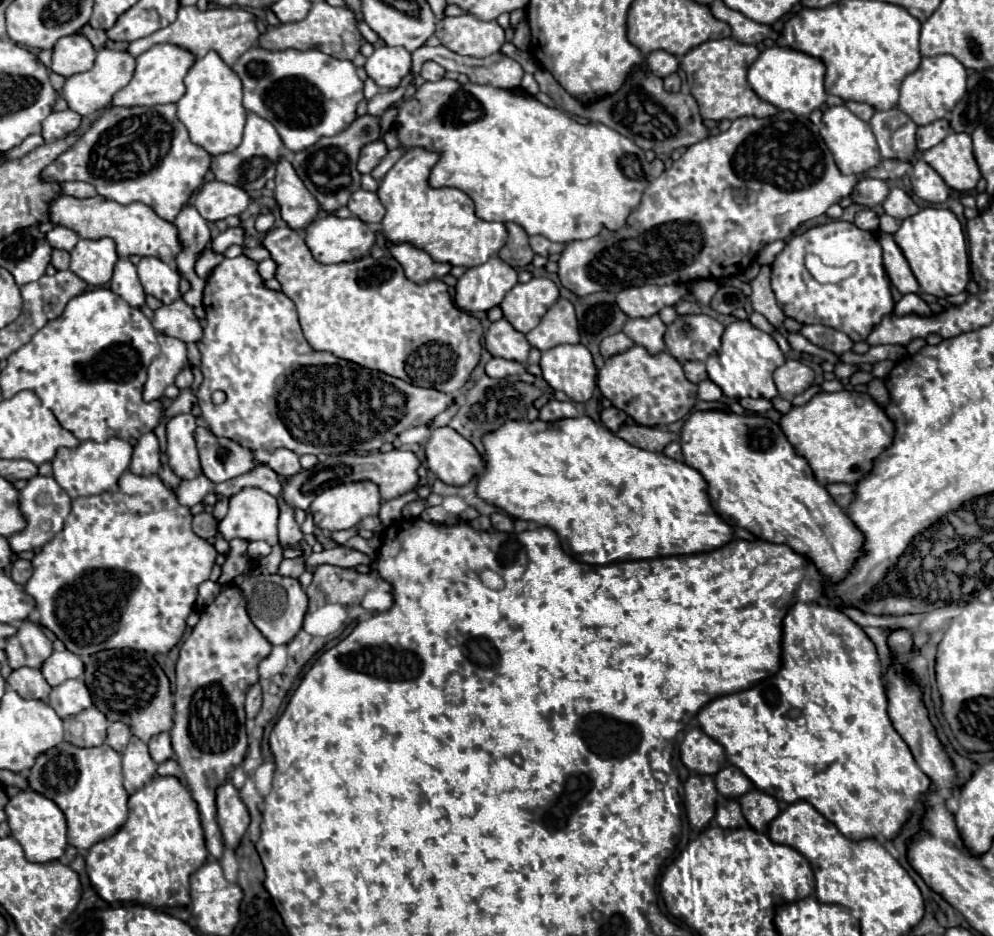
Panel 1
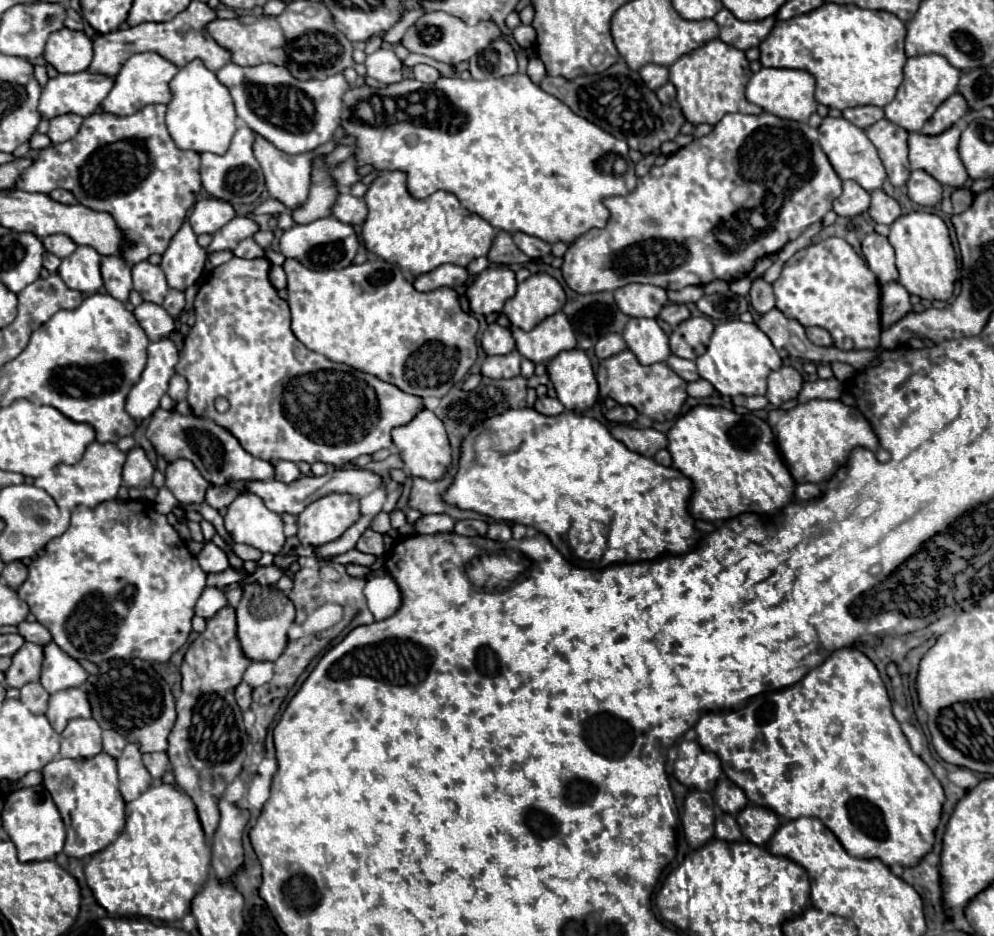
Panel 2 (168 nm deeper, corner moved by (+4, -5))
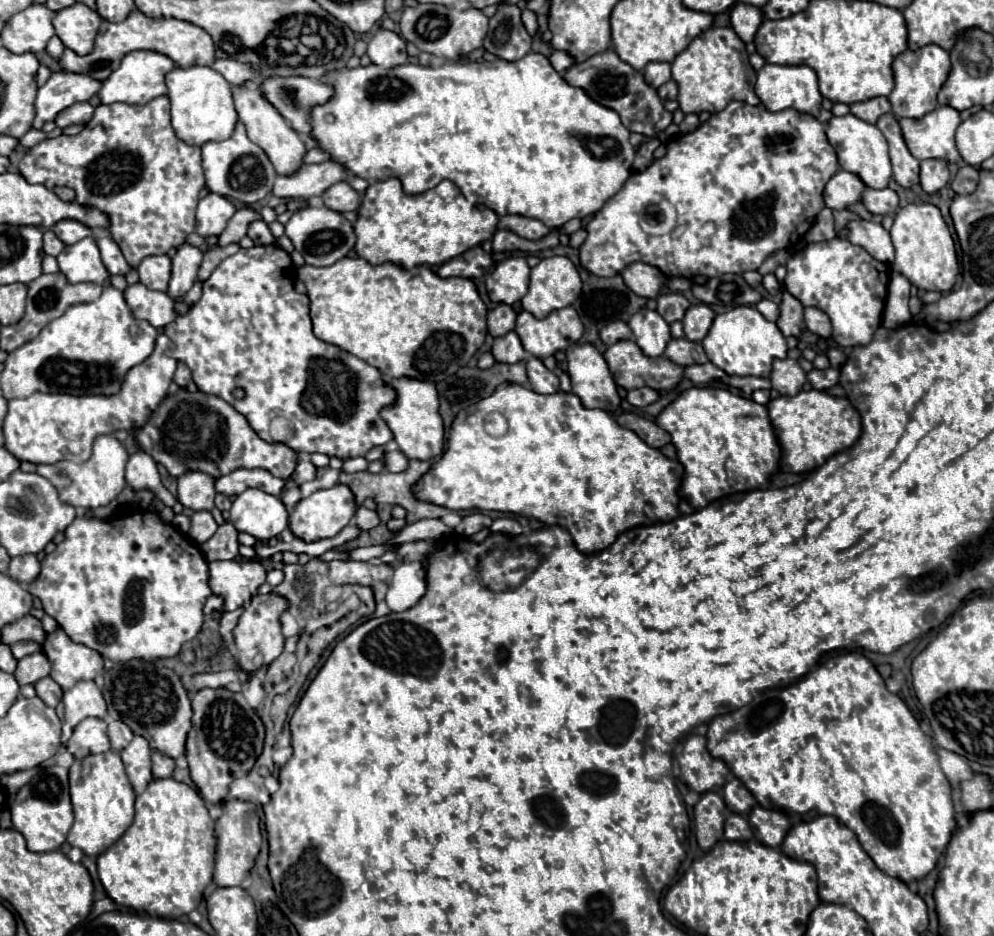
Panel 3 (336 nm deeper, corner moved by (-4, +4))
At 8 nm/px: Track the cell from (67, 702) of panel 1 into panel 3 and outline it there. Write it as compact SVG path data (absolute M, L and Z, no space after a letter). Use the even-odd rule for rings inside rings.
M79 681L63 693L63 735L61 745L67 745L73 727L85 717L105 717L105 699L93 681Z

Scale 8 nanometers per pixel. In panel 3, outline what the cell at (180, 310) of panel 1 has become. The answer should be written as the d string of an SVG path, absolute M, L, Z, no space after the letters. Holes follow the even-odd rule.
M137 283L127 287L125 299L137 319L149 321L155 329L163 329L171 321L177 319L175 313L175 301L161 291L147 289L145 285Z

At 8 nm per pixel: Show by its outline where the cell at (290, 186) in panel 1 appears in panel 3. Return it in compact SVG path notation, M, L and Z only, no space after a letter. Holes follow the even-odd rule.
M249 83L243 87L233 87L233 99L235 99L235 109L239 115L239 121L247 127L247 135L253 143L257 143L269 157L269 161L273 163L275 171L279 175L291 177L295 175L305 163L303 157L307 153L305 143L301 141L301 137L291 129L291 125L277 113L277 109L273 109L273 105L269 105L265 101L265 97L261 95L261 91L257 89L257 85Z

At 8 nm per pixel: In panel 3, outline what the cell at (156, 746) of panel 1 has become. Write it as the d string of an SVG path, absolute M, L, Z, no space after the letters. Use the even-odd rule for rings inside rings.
M153 751L151 759L153 759L153 777L171 777L175 769L175 761L171 757Z

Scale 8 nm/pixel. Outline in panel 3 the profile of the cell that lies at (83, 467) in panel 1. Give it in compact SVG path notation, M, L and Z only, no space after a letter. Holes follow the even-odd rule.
M101 435L95 439L93 455L85 463L73 461L59 461L53 465L39 465L37 473L51 481L51 485L59 491L59 499L73 507L81 509L97 509L101 505L111 503L127 485L125 481L125 461L129 453L125 451L123 443L117 441L113 435Z

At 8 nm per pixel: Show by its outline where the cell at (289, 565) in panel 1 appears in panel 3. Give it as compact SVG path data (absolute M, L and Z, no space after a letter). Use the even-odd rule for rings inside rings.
M231 559L209 563L209 587L225 599L225 611L235 611L251 601L265 583L265 577L267 569L259 561Z

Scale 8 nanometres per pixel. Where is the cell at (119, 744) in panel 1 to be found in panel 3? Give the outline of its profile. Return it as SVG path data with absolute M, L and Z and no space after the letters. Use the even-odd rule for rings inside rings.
M109 721L109 741L115 751L125 749L125 745L133 739L131 729L123 721Z

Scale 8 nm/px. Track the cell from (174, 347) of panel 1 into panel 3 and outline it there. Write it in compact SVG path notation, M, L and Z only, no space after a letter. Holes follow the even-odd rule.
M161 333L155 343L155 351L137 367L133 367L117 397L73 397L67 393L33 393L25 399L11 399L9 413L3 423L5 449L19 461L35 465L51 465L57 461L87 461L93 441L99 435L113 435L119 429L141 429L159 407L173 381L177 359L171 357L173 341Z

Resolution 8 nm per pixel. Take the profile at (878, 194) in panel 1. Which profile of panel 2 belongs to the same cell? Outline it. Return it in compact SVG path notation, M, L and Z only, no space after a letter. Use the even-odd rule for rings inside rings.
M845 180L841 196L833 200L833 212L837 216L857 216L869 208L869 202L871 202L871 196L867 190L863 190L853 180Z

